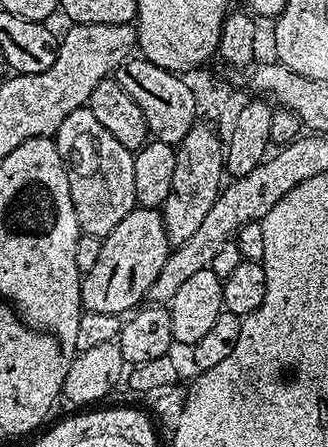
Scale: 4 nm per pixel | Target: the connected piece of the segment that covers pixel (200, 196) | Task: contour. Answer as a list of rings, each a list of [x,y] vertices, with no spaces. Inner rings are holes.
[[[197,123],[176,148],[173,187],[169,187],[169,199],[165,199],[161,206],[163,230],[167,233],[167,240],[172,246],[185,243],[185,239],[191,238],[197,232],[197,227],[201,227],[205,214],[219,198],[224,181],[224,142],[210,124]]]

